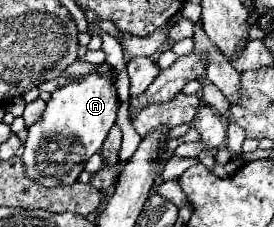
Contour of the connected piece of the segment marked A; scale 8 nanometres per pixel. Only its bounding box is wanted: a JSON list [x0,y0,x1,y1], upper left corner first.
[22,71,118,187]

